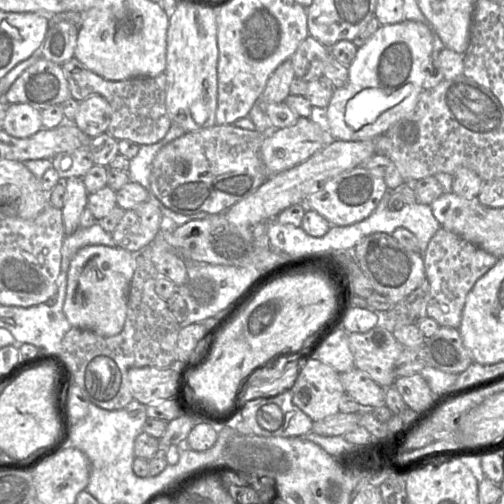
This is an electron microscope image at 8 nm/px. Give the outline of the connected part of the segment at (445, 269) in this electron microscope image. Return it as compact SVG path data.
M440 227L429 241L423 260L430 285L426 315L441 327L458 329L468 293L476 281L496 264L498 258L458 234Z

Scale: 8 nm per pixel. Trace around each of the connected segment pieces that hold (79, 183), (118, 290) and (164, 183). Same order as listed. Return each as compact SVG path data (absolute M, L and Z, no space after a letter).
M71 177L63 182L66 188L62 208L64 232L65 235L71 235L80 228L80 216L87 206L89 193L80 177Z
M89 245L73 257L68 271L63 312L71 327L111 337L119 334L127 316L128 294L136 268L136 254L120 247Z
M233 124L186 132L155 156L150 174L152 192L163 206L180 215L221 214L255 192L270 176L261 158L265 137L257 129L246 130Z

